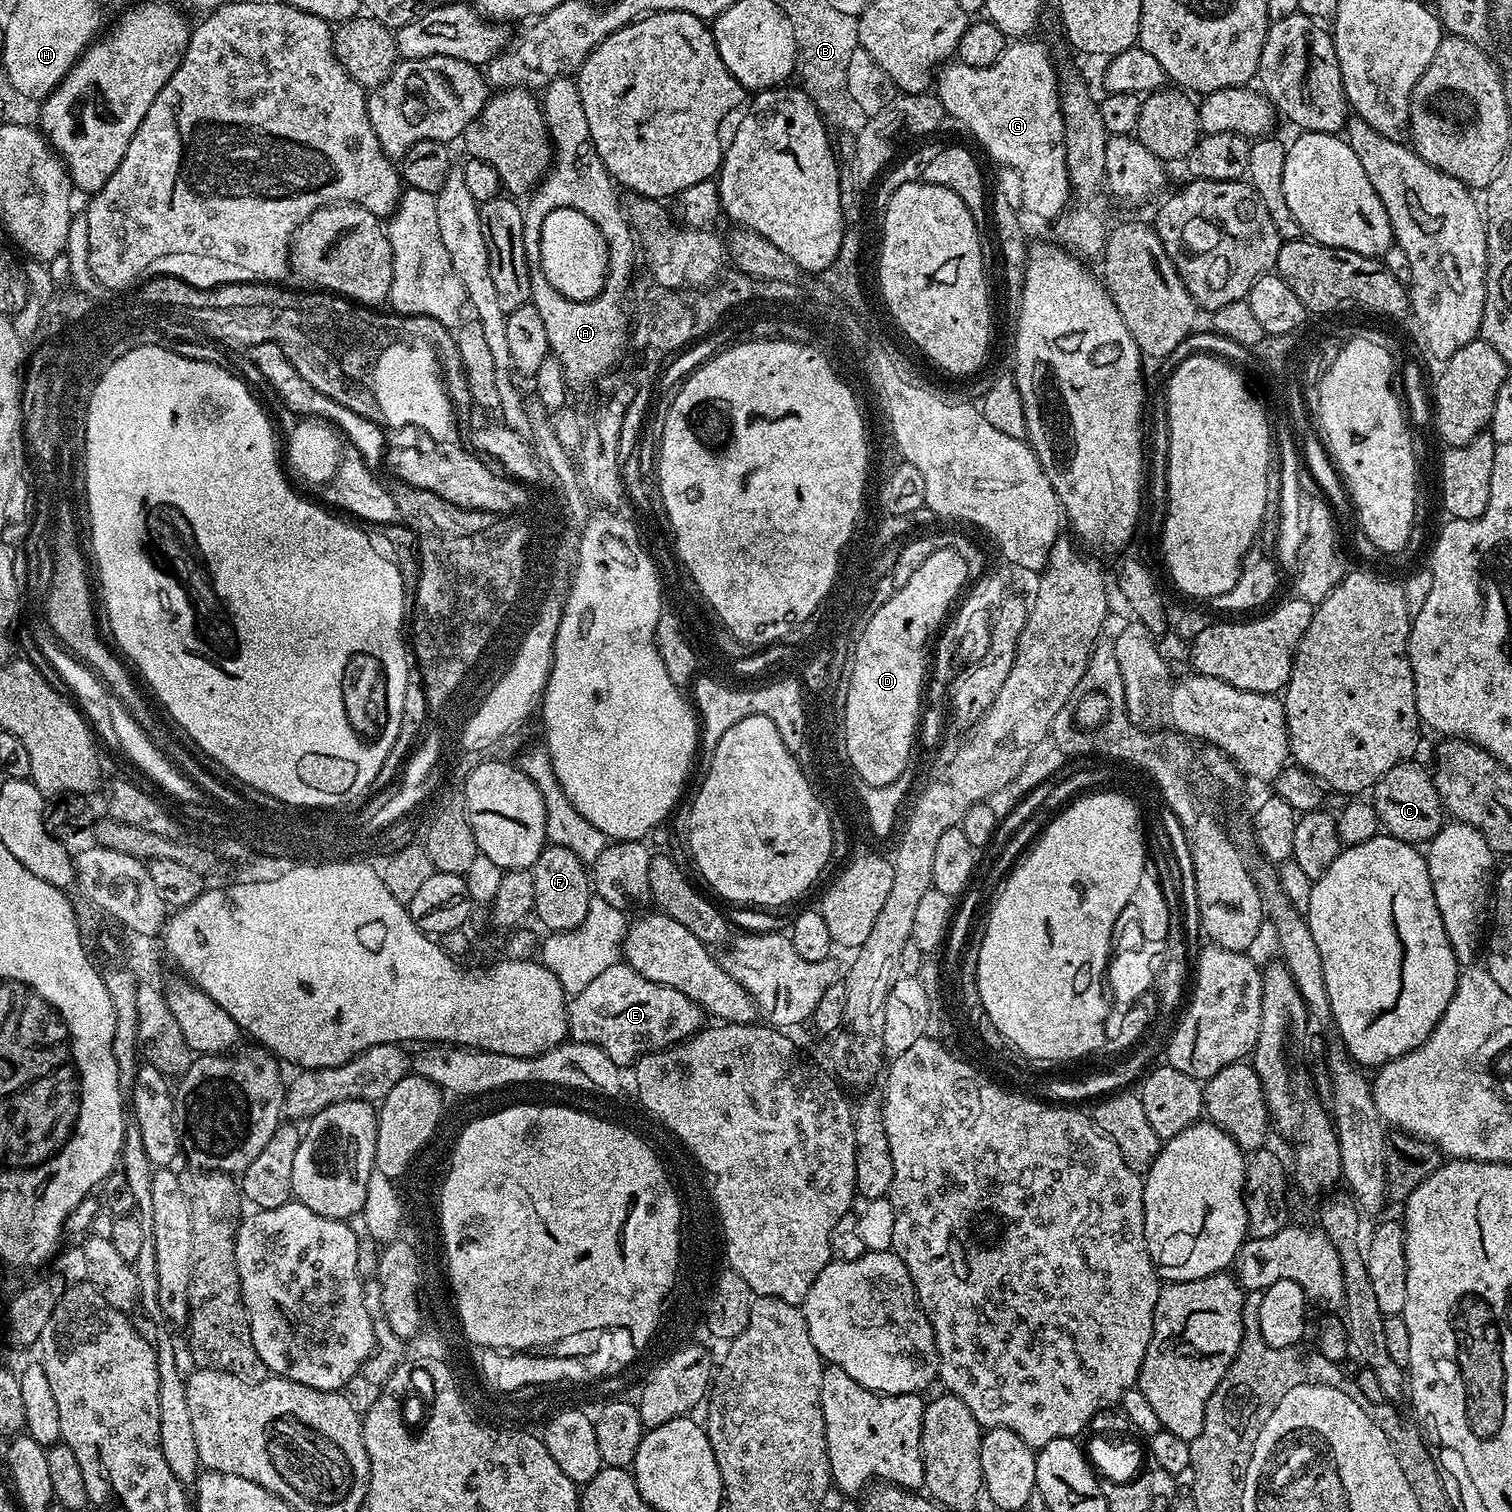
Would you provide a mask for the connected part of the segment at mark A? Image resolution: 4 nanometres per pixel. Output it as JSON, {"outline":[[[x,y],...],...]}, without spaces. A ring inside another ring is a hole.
{"outline":[[[566,75],[551,80],[542,90],[542,107],[548,134],[552,137],[554,155],[548,171],[544,173],[540,183],[527,197],[528,205],[525,203],[522,208],[524,213],[524,257],[528,263],[528,277],[530,278],[530,303],[538,310],[538,315],[546,326],[546,338],[551,355],[562,366],[565,381],[569,385],[588,384],[591,380],[602,379],[619,362],[624,348],[626,352],[630,344],[630,324],[628,328],[628,316],[624,313],[624,295],[628,292],[628,279],[632,276],[632,236],[634,237],[634,232],[625,217],[621,201],[616,201],[617,185],[590,138],[590,125],[586,122],[586,110],[582,110],[582,94],[578,94],[575,79],[571,75]],[[559,208],[569,208],[586,214],[605,239],[608,251],[608,272],[605,274],[604,288],[593,300],[571,301],[570,298],[564,297],[547,281],[546,274],[543,273],[540,265],[539,238],[542,222],[551,211]]]}

